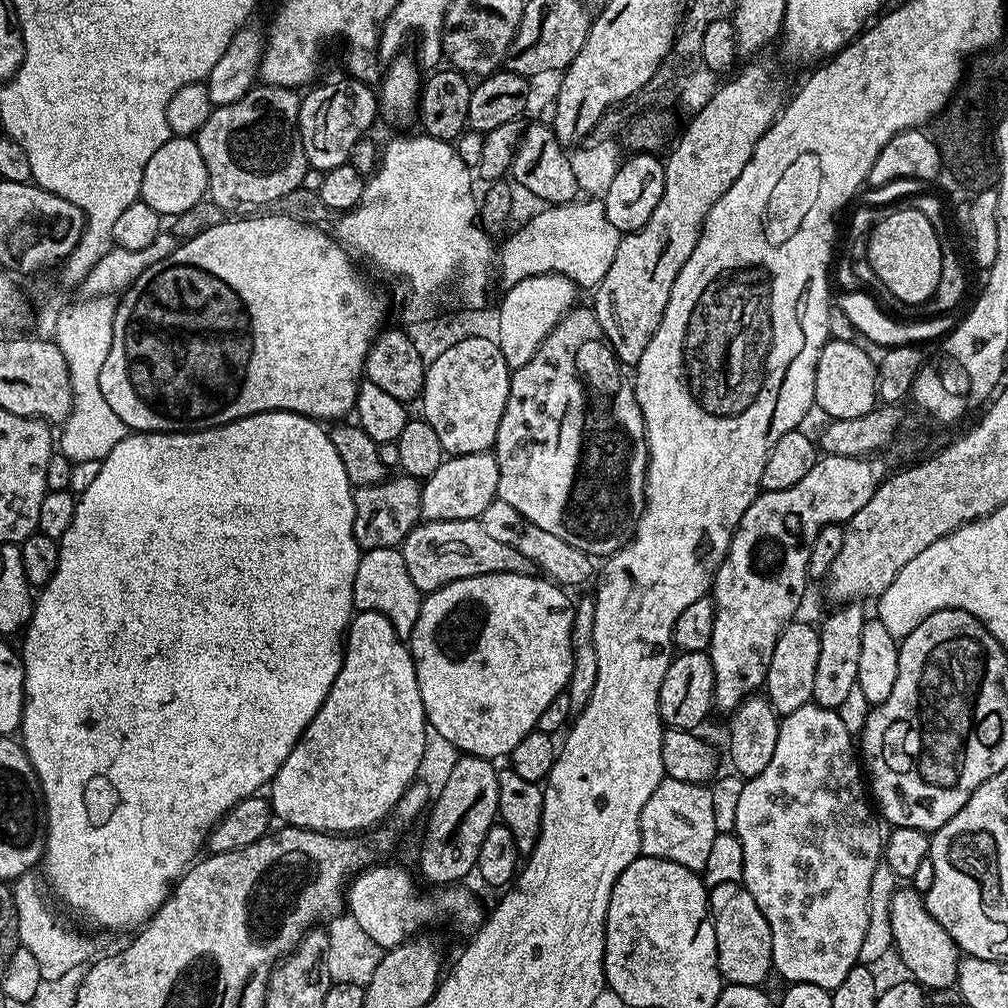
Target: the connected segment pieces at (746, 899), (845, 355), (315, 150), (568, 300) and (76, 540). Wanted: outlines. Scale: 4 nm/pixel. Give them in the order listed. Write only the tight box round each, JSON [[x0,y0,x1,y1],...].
[[708,882,773,986],[814,339,877,420],[300,78,378,172],[494,273,578,370],[18,412,362,930]]

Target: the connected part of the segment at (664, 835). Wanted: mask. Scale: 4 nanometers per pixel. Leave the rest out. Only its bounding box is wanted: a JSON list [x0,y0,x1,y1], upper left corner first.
[641,778,718,874]

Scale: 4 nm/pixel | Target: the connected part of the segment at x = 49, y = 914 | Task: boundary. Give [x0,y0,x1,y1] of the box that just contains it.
[10,873,95,981]

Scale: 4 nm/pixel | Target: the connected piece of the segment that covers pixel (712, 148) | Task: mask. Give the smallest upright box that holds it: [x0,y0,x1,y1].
[594,64,786,366]

